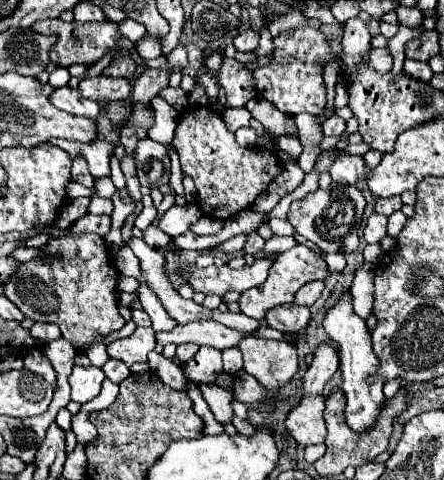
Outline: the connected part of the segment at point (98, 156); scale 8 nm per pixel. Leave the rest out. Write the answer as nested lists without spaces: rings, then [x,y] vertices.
[[[96,138],[94,142],[70,142],[65,139],[51,139],[51,144],[60,146],[62,150],[66,150],[70,154],[70,158],[82,156],[88,162],[90,174],[94,178],[102,178],[102,176],[110,176],[110,158],[114,154],[114,144],[104,140],[104,138]]]

